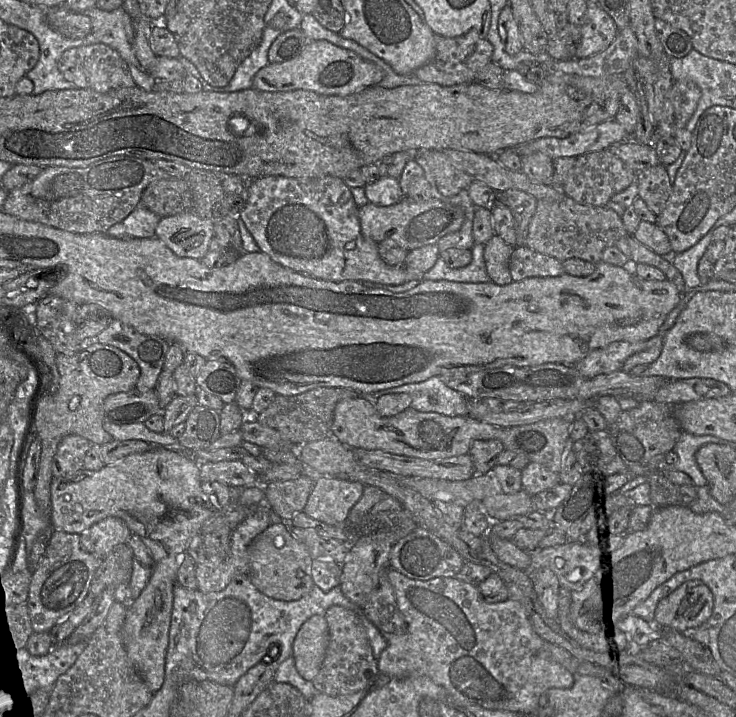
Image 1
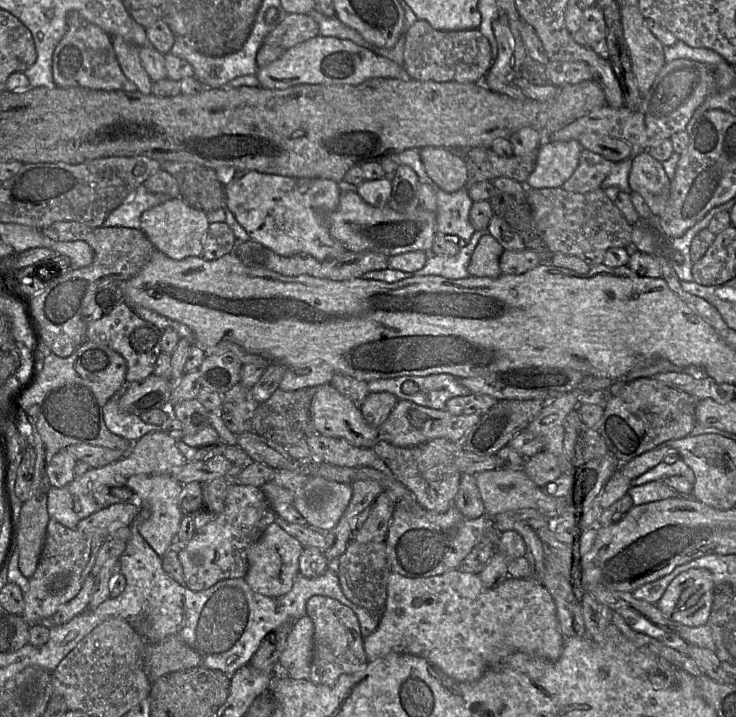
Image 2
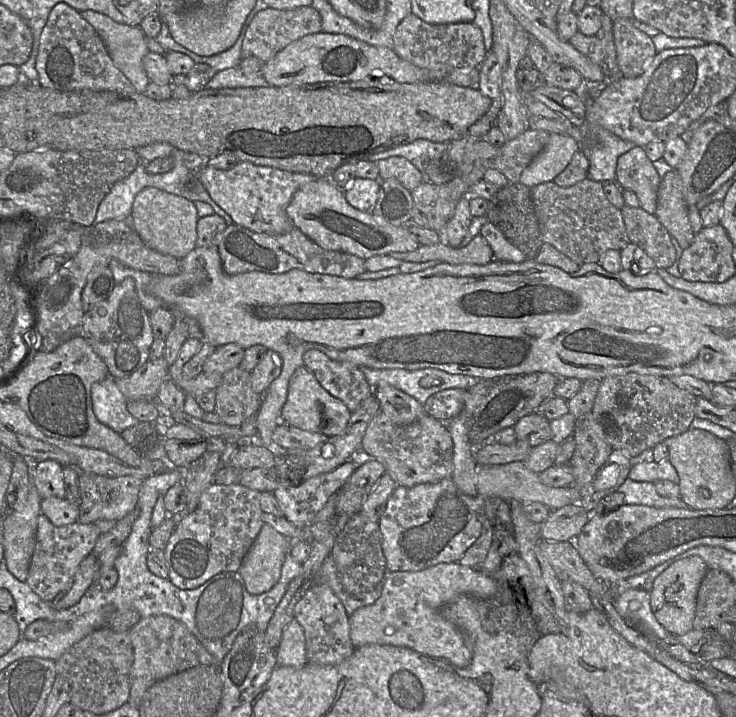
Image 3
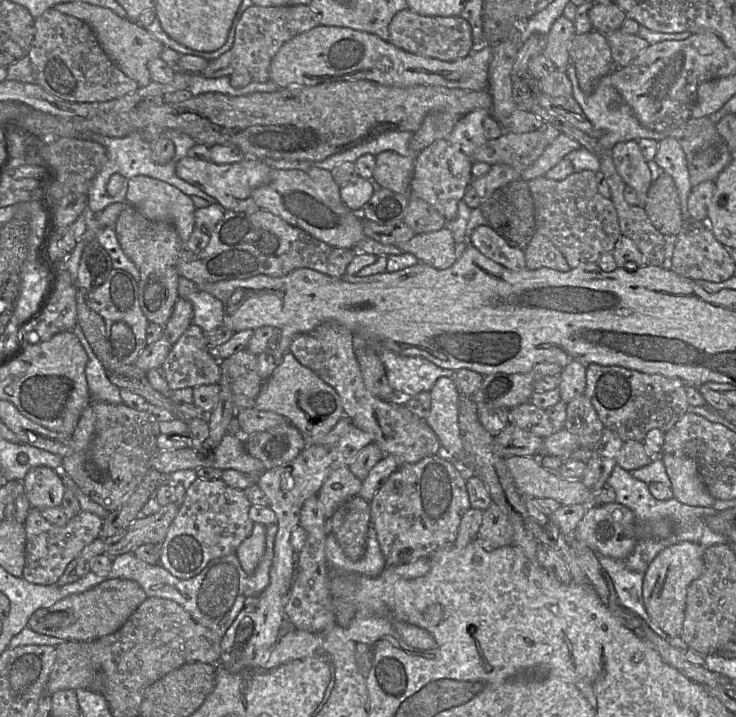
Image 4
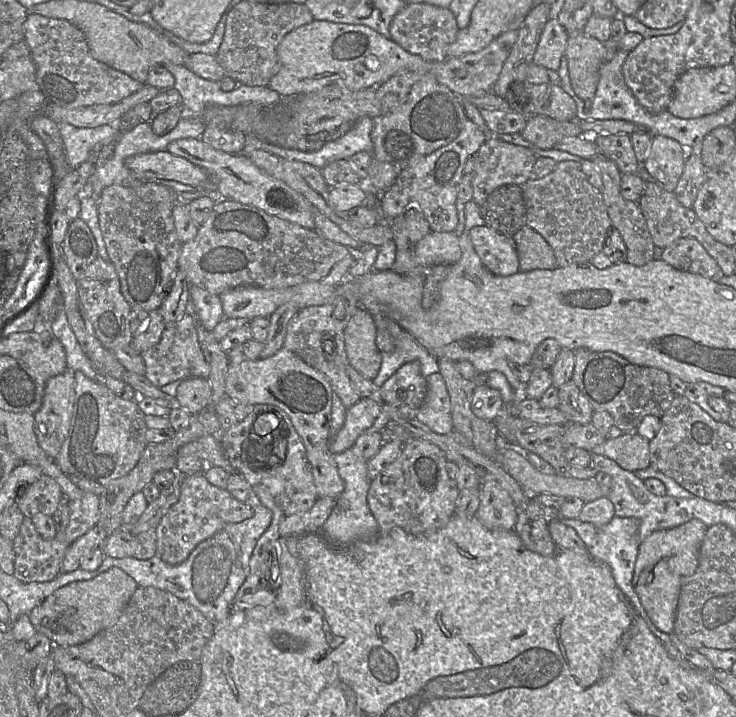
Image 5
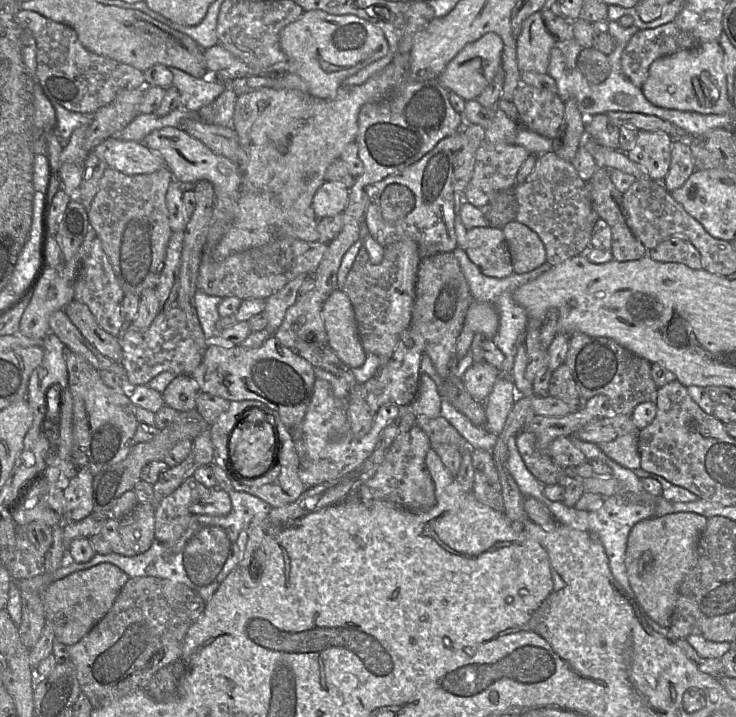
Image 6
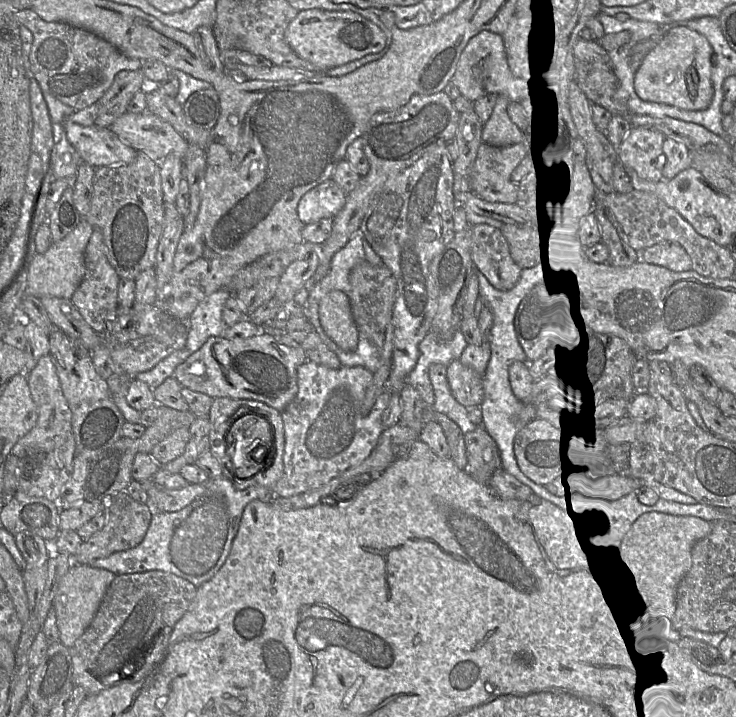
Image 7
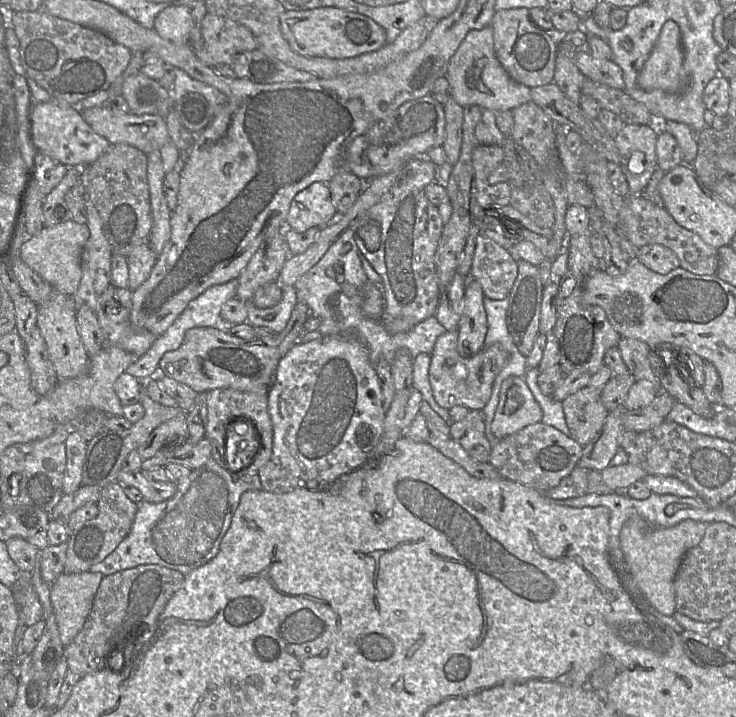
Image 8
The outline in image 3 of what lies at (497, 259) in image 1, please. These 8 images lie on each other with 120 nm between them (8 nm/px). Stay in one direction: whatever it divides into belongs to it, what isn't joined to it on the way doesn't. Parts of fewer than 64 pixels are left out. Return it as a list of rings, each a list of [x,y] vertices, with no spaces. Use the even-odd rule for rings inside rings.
[[[477,234],[464,247],[451,247],[446,243],[438,243],[431,246],[420,245],[414,251],[393,252],[389,255],[402,262],[440,261],[455,265],[484,265],[494,259],[490,245],[481,234]]]

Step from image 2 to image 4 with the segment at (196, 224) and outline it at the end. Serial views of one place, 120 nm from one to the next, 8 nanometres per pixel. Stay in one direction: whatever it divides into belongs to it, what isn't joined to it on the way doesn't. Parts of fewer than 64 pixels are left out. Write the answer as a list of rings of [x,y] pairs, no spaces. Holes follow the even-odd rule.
[[[143,175],[131,178],[128,181],[126,203],[149,220],[173,225],[182,244],[188,241],[195,228],[194,212],[196,208],[191,198],[166,182]]]

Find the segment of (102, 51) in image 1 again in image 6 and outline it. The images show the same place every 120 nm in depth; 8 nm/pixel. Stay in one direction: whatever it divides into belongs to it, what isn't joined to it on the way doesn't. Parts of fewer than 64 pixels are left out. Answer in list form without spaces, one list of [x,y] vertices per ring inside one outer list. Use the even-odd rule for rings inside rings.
[[[19,10],[16,14],[16,21],[24,30],[29,30],[35,39],[37,78],[43,92],[52,103],[57,103],[69,111],[92,115],[102,106],[112,102],[119,92],[146,87],[143,71],[88,51],[73,28],[34,11]]]

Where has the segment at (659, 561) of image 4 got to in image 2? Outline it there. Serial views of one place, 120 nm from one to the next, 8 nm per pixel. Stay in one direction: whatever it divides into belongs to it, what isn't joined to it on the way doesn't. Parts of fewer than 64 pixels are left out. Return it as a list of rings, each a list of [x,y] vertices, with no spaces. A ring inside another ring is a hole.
[[[689,569],[671,581],[656,606],[665,617],[685,626],[706,625],[712,613],[715,586],[709,570]]]

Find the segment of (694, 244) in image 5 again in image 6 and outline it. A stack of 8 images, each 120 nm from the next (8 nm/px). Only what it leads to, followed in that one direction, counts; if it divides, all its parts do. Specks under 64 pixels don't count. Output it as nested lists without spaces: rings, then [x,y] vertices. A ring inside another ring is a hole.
[[[671,237],[648,250],[647,255],[658,262],[681,263],[691,269],[702,269],[701,256],[686,238]]]

